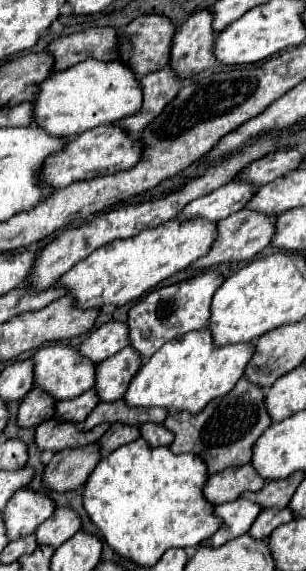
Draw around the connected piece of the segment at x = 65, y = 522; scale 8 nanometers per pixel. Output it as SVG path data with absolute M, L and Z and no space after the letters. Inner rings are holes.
M58 507L54 515L36 529L36 539L40 545L58 547L64 541L68 541L76 531L80 531L80 527L82 527L82 519L74 509Z

